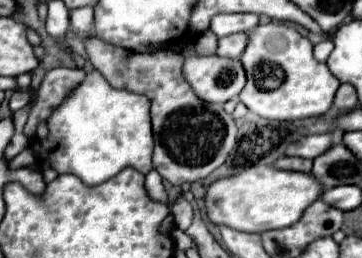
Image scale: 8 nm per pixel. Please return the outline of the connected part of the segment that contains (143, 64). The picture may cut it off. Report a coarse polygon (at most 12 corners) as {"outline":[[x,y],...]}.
{"outline":[[95,34],[89,62],[151,100],[153,168],[195,182],[235,148],[237,126],[183,80],[183,56],[133,54]]}

